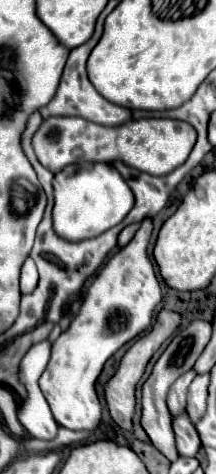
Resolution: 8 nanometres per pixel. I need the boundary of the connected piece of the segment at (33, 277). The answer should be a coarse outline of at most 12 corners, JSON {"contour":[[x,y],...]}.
{"contour":[[29,257],[21,269],[21,293],[31,293],[39,281]]}

